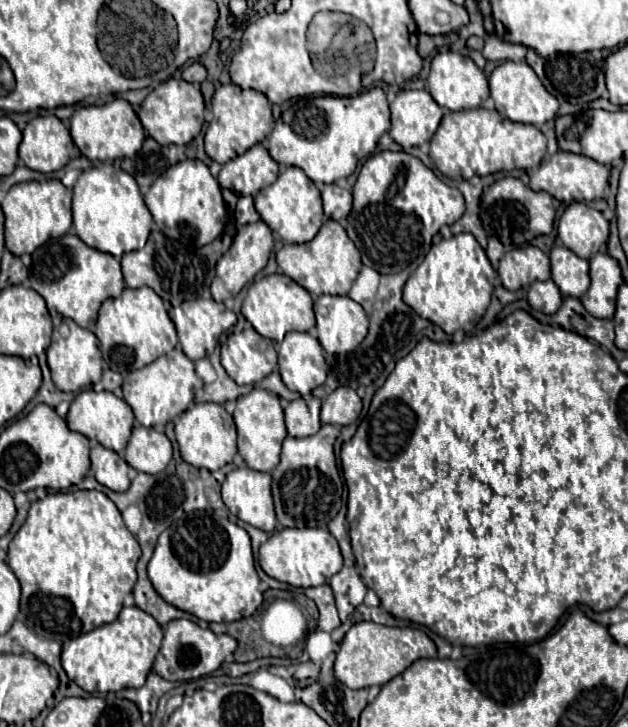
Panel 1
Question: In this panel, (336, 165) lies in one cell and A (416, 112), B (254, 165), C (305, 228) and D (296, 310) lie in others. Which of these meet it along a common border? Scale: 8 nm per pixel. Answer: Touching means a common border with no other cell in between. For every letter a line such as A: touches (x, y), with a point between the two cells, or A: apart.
A: touches (389, 118)
B: touches (272, 157)
C: touches (304, 172)
D: apart

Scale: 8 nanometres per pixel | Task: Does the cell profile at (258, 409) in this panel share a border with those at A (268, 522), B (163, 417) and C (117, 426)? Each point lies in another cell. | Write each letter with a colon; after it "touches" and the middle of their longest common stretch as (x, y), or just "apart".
A: touches (255, 469)
B: apart
C: apart

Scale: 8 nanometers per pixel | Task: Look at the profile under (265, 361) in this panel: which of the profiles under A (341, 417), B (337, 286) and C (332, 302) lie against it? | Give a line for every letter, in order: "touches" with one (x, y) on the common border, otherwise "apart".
A: apart
B: apart
C: apart

